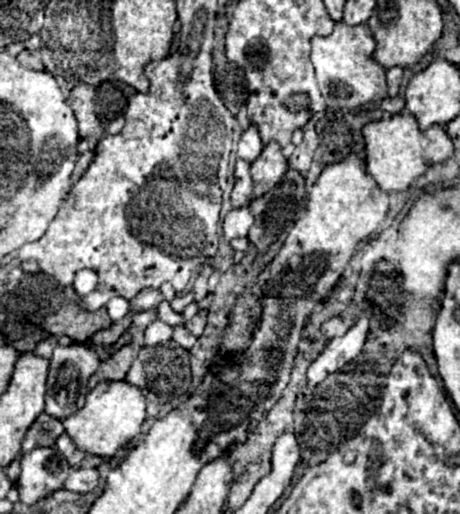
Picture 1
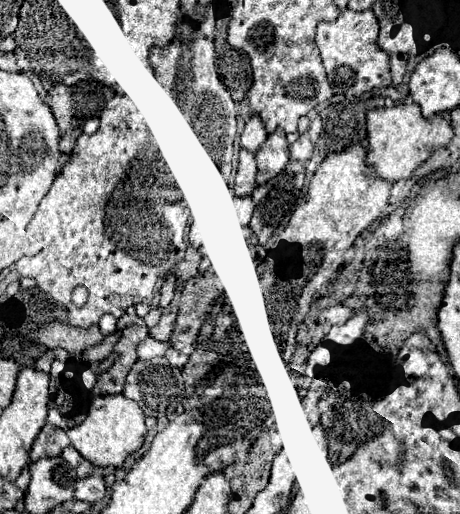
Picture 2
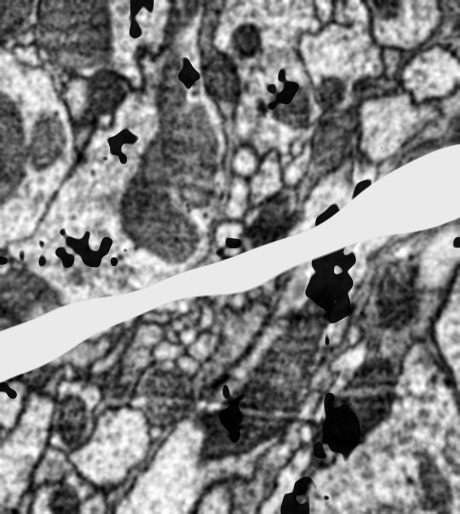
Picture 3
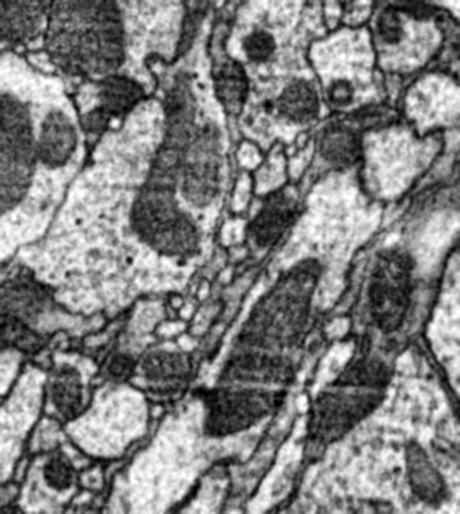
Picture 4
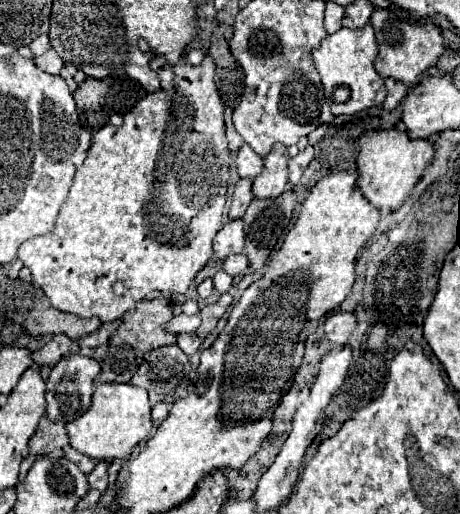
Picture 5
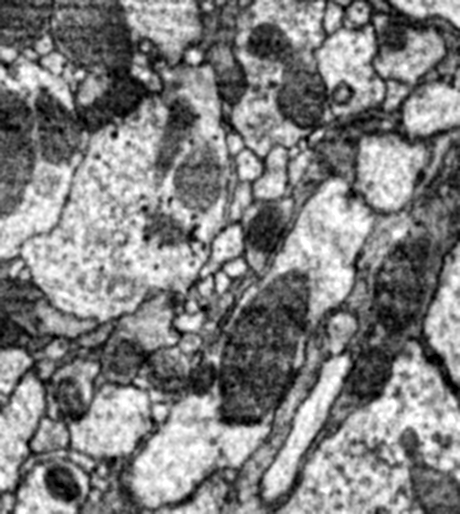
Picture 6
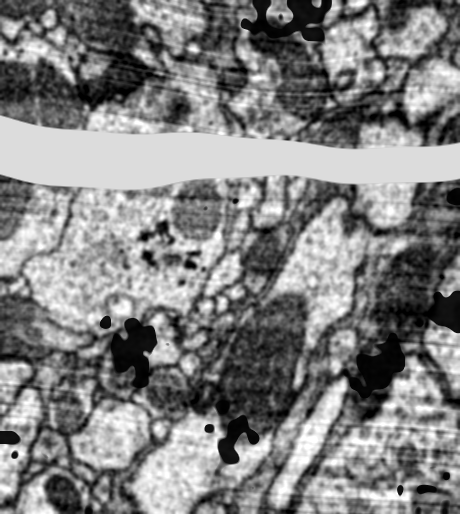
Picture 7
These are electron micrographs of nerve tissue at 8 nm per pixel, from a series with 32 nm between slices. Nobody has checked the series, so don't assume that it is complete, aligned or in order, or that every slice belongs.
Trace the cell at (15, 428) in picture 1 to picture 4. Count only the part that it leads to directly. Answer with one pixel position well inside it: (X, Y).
(7, 437)

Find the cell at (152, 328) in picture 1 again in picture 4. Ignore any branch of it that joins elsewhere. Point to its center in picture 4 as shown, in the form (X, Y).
(171, 329)

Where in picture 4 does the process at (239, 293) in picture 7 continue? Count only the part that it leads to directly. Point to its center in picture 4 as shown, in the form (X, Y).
(239, 255)

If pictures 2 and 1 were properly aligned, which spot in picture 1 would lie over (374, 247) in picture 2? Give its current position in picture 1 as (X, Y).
(371, 261)

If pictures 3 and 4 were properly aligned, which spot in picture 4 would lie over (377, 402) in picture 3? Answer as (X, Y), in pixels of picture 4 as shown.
(367, 397)

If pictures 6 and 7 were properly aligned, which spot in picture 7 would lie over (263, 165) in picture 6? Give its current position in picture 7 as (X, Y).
(262, 188)

